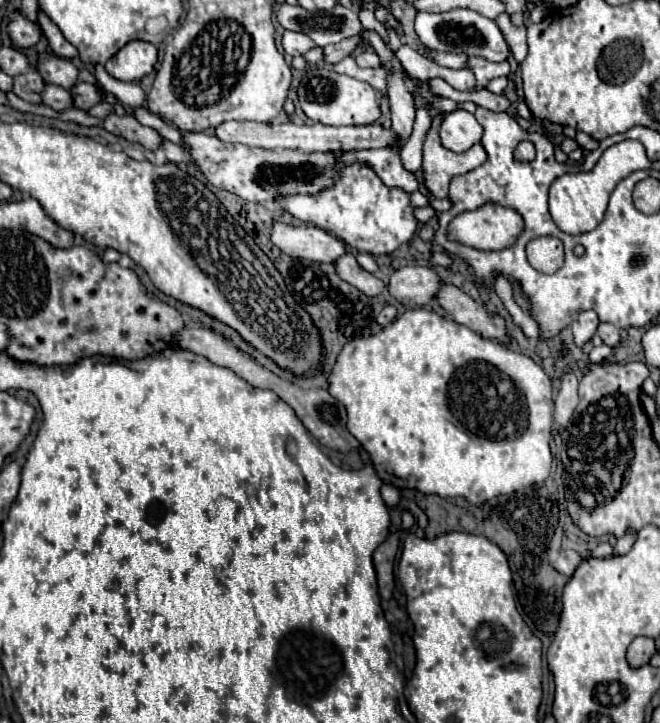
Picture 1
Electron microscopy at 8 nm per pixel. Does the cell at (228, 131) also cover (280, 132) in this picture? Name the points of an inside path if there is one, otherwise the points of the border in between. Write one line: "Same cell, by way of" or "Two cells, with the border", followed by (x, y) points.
Same cell, by way of (254, 133)

